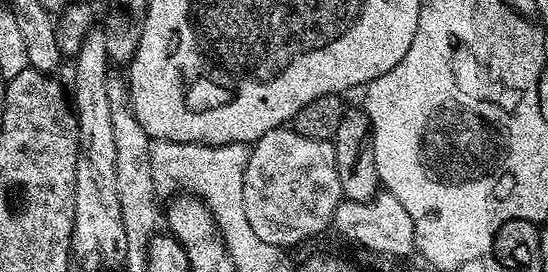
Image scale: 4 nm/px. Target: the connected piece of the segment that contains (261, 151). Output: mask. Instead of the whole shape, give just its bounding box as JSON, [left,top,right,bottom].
[243,127,344,249]

